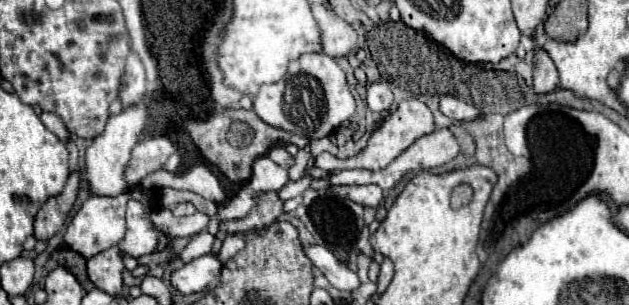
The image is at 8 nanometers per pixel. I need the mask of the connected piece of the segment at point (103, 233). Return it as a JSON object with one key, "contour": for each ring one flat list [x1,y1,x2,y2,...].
{"contour":[[133,187,129,192,117,196,117,198,105,198,105,196,89,196,83,206,79,208,79,212,73,216,73,220,67,226,67,232,63,236,63,244,67,244,67,248,71,248,73,252,79,252,83,258,91,258,111,246,115,246,119,240,123,240,125,236,125,204,127,200,134,199,142,201,146,207,150,207,150,192,142,187]]}

